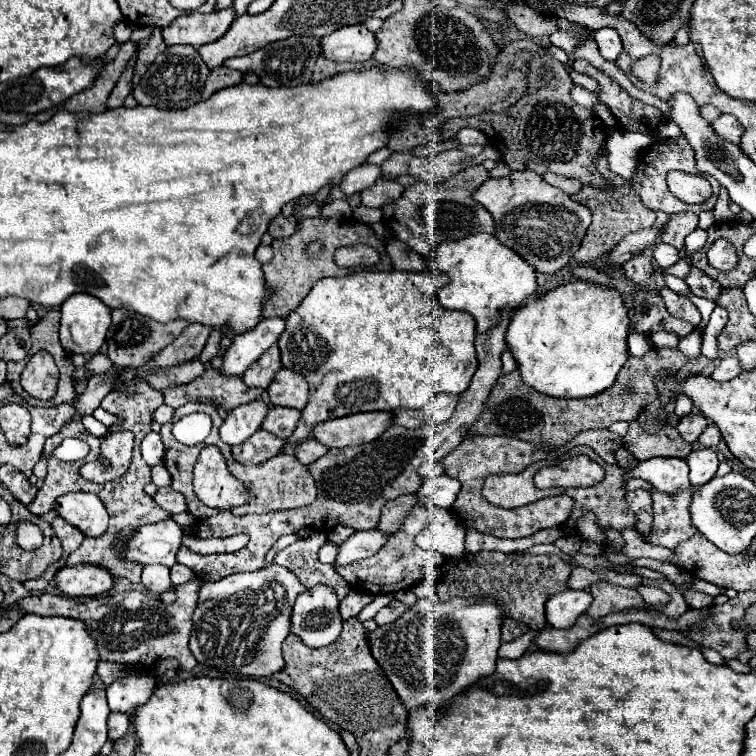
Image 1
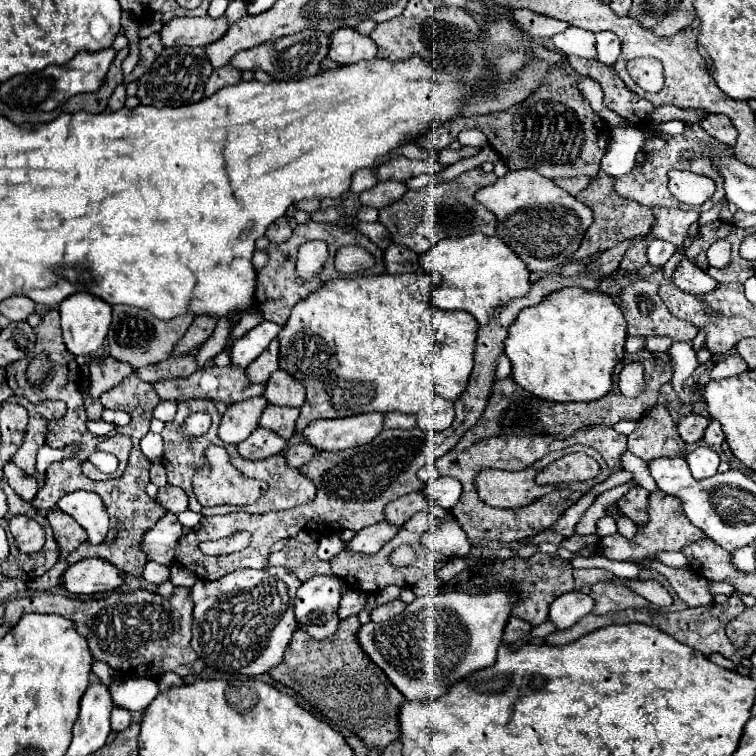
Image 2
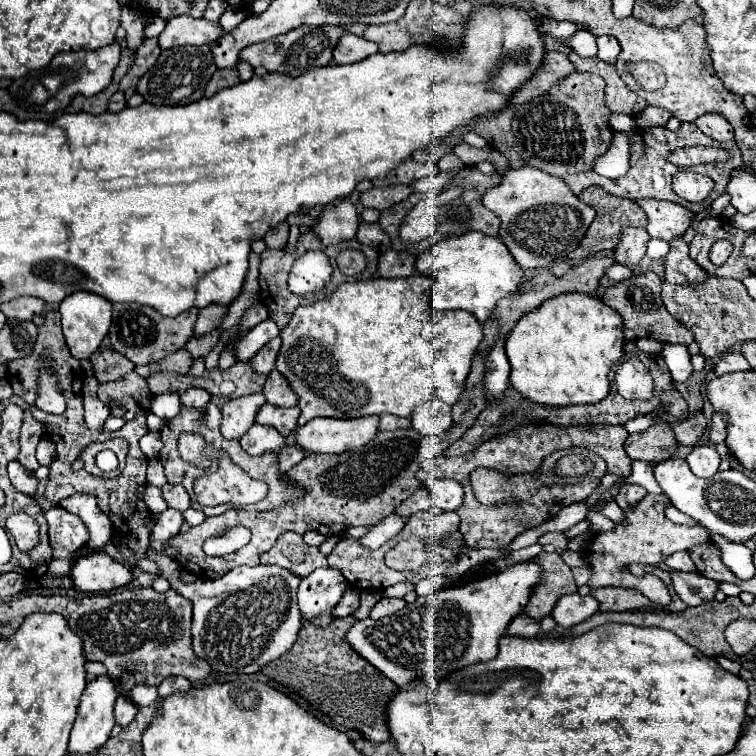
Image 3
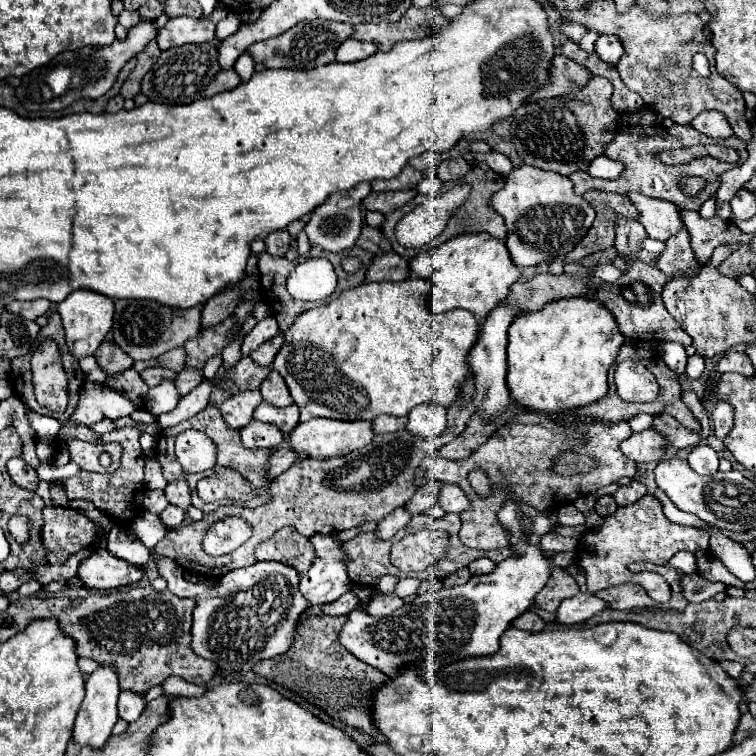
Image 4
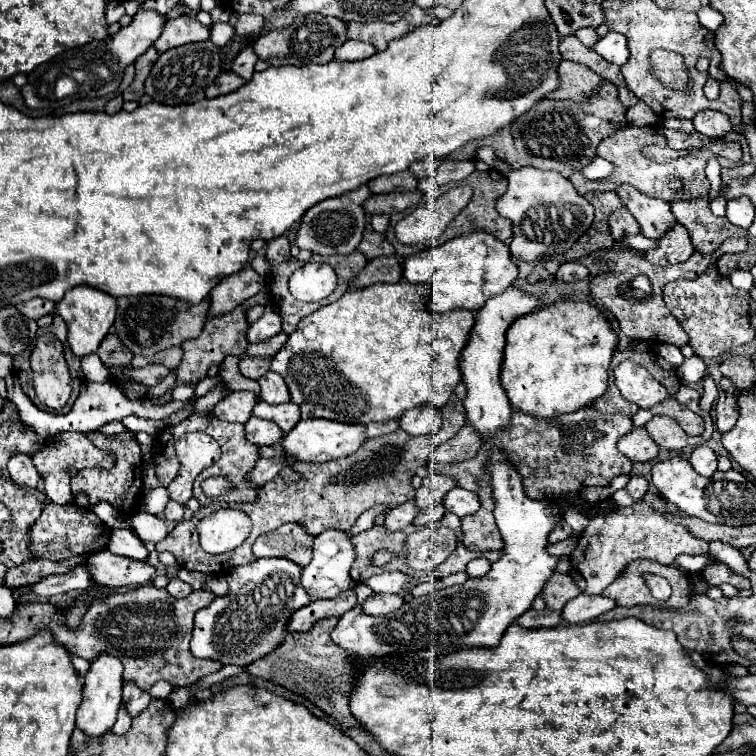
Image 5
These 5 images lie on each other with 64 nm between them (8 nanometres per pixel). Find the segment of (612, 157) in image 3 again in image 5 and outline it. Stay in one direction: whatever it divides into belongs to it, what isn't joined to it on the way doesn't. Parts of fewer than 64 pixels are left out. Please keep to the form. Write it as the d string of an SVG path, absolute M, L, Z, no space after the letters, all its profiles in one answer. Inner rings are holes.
M594 158L592 164L584 166L580 170L582 176L586 176L588 180L600 180L600 178L608 178L612 174L612 166L608 166L608 162L604 162L604 158Z

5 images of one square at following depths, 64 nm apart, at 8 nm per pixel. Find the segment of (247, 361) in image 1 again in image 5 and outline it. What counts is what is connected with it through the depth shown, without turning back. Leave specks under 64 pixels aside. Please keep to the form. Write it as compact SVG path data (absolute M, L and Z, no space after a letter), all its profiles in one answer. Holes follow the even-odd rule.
M268 306L264 310L264 316L258 318L254 324L250 324L250 328L248 328L248 342L260 342L260 340L276 336L278 332L282 332L280 314L276 312L276 308Z

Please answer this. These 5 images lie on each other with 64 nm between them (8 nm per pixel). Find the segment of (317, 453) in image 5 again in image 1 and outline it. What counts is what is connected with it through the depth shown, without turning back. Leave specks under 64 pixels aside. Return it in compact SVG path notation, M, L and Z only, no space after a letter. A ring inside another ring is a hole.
M364 412L316 424L312 438L328 448L360 446L376 440L390 426L390 412Z

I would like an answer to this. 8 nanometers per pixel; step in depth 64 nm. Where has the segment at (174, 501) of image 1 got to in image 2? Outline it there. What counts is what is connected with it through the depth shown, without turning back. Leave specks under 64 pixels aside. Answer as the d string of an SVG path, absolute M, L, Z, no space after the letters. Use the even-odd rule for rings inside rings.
M164 486L164 488L160 488L158 502L168 512L174 512L174 514L180 514L180 512L188 510L188 496L186 496L186 492L182 488L176 488L176 486Z

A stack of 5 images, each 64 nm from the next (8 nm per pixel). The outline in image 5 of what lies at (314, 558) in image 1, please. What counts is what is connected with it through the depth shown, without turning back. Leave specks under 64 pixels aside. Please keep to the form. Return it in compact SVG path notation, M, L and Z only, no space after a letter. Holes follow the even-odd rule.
M288 522L278 530L260 534L252 546L254 558L290 558L302 568L312 556L312 536L304 532L304 524Z

